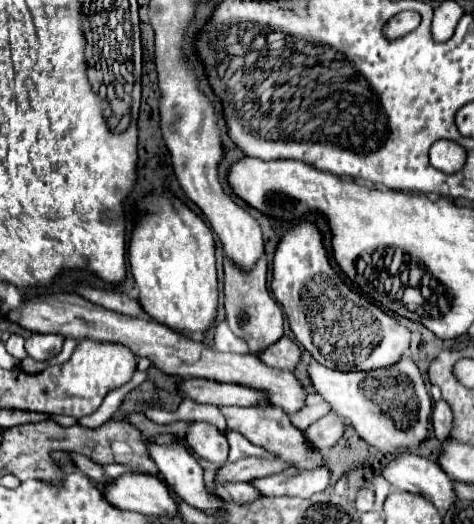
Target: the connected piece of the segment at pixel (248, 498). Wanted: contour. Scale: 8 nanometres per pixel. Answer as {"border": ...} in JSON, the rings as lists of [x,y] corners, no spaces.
{"border":[[[212,481],[208,483],[212,491],[216,491],[222,499],[226,501],[232,501],[236,505],[250,505],[258,499],[258,493],[256,489],[252,489],[252,485],[248,483],[236,483],[236,485],[222,485],[222,487],[216,487]]]}

